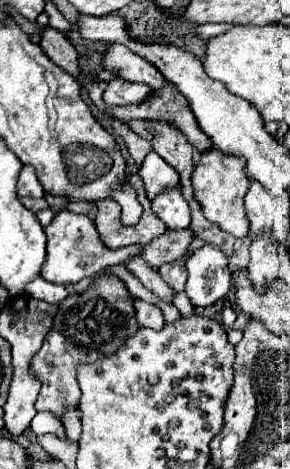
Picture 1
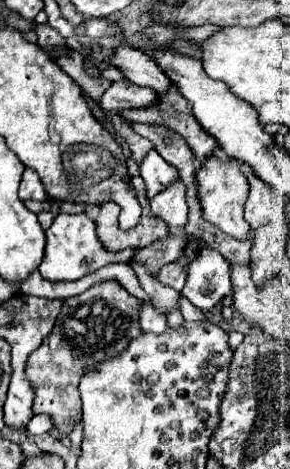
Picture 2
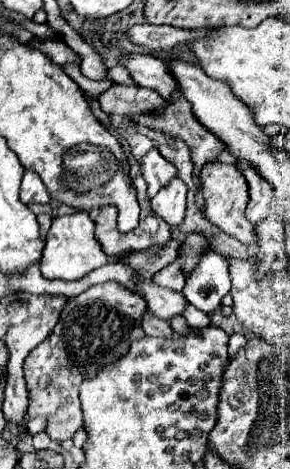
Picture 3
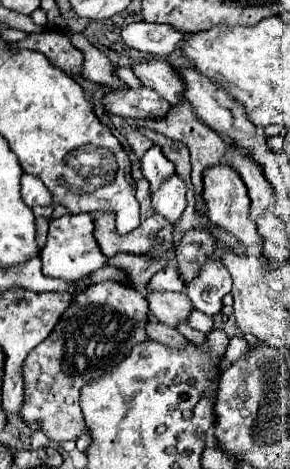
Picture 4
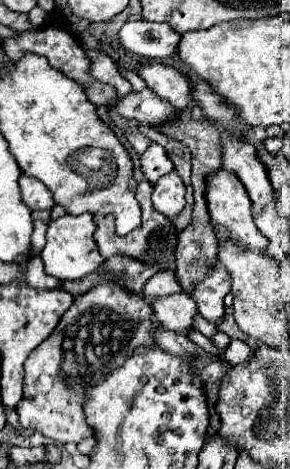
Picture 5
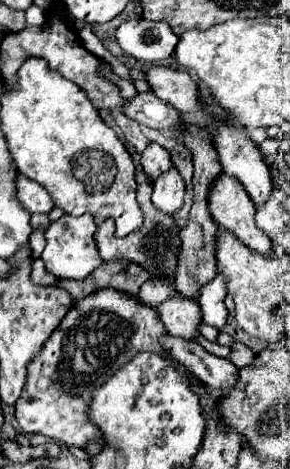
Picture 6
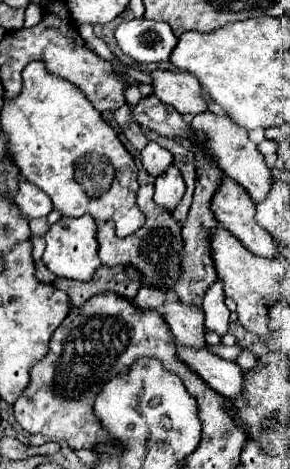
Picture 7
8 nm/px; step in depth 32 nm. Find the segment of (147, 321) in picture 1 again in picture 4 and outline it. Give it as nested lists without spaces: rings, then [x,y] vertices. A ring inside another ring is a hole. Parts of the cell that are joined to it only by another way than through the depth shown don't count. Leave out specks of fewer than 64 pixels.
[[[148,318],[148,322],[146,322],[146,334],[148,334],[150,338],[160,340],[162,344],[176,344],[176,346],[188,344],[184,336],[180,336],[174,328],[170,328],[170,326],[158,322],[156,318]]]

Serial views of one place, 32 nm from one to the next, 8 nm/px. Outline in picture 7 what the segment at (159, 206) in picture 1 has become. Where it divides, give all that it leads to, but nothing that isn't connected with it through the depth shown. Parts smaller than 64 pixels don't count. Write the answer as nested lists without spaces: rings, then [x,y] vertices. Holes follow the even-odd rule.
[[[172,164],[162,176],[156,178],[156,184],[154,184],[154,200],[160,208],[164,208],[166,212],[172,212],[182,196],[184,196],[184,180],[180,176],[180,170]]]

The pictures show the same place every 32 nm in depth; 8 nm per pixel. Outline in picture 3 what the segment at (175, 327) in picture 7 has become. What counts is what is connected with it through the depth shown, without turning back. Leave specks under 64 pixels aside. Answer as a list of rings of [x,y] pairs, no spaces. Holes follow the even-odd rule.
[[[144,280],[142,284],[144,290],[144,298],[148,308],[152,308],[152,312],[156,312],[156,316],[170,320],[176,312],[184,312],[184,294],[182,292],[174,292],[170,288],[162,288],[158,284],[154,284],[152,280]]]

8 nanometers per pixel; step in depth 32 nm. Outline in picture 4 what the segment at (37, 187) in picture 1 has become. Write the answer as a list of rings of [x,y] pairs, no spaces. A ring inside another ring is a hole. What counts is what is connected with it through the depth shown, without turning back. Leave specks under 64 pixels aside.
[[[32,174],[22,176],[22,200],[30,208],[52,204],[52,196],[50,196],[48,188],[42,184],[42,180],[38,176],[32,176]]]

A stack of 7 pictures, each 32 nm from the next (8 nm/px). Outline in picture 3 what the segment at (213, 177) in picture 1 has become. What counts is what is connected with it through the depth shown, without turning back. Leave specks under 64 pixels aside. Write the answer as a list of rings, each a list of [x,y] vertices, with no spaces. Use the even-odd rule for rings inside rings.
[[[220,160],[204,164],[200,170],[200,196],[204,200],[204,216],[222,232],[234,236],[244,244],[256,244],[256,232],[248,224],[244,216],[244,208],[248,204],[248,184],[242,170],[234,164],[222,164]]]

